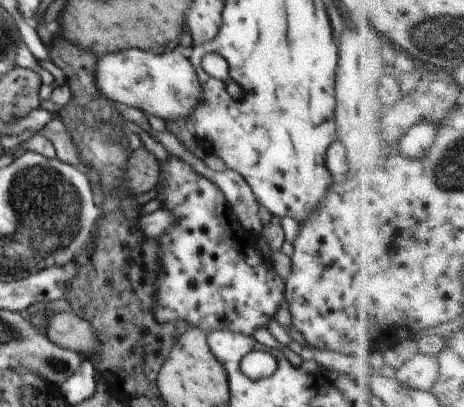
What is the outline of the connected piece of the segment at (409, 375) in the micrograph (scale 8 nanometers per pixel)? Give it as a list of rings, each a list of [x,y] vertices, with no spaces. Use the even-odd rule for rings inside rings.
[[[418,353],[415,358],[407,362],[401,369],[392,373],[407,387],[432,391],[439,381],[441,370],[439,356]]]

